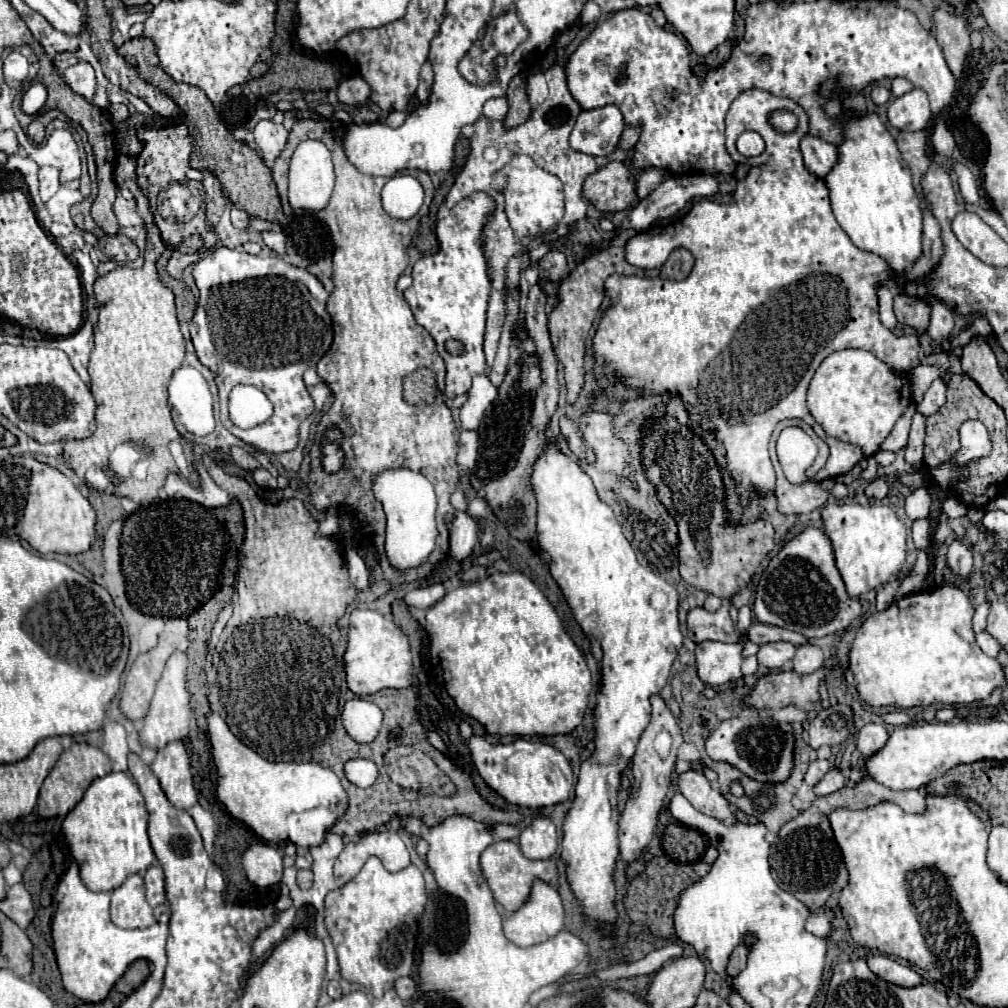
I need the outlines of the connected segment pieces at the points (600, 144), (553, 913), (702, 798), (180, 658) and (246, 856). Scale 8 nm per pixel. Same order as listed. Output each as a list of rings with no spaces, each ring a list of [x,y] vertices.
[[[616,105],[582,111],[570,133],[570,147],[586,155],[606,155],[616,149],[624,119]]]
[[[534,879],[532,891],[530,891],[526,903],[518,911],[514,911],[512,915],[508,915],[504,919],[504,935],[512,943],[516,943],[518,947],[530,947],[530,945],[538,945],[542,941],[548,941],[550,937],[554,937],[562,929],[564,929],[562,897],[552,883],[546,883],[546,881],[540,881],[540,879]]]
[[[686,771],[686,773],[680,773],[678,779],[676,779],[676,785],[678,785],[678,791],[702,813],[710,815],[710,817],[716,817],[720,821],[726,821],[728,825],[734,825],[736,821],[736,815],[734,811],[730,809],[728,801],[724,799],[724,795],[714,789],[710,785],[710,781],[700,773],[700,771]]]
[[[172,653],[162,673],[162,679],[156,685],[148,715],[144,717],[144,725],[140,729],[140,743],[144,747],[158,751],[166,747],[166,743],[170,741],[182,741],[190,731],[190,719],[192,719],[192,709],[190,709],[190,695],[186,691],[186,655]]]
[[[254,843],[242,853],[242,867],[248,881],[258,887],[270,887],[282,879],[283,855],[266,843]]]

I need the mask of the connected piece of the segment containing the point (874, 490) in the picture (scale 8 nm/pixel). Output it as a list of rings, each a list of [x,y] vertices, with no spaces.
[[[878,477],[878,479],[874,479],[872,483],[868,483],[868,487],[864,489],[864,493],[866,493],[868,499],[882,501],[882,499],[886,499],[886,495],[888,495],[888,481],[886,481],[884,477]]]

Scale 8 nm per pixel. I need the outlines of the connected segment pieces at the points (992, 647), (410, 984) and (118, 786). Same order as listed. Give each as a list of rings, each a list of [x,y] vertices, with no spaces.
[[[986,631],[978,633],[978,635],[976,635],[976,641],[978,641],[980,649],[982,649],[988,657],[998,657],[998,653],[1002,651],[1002,645],[1000,645],[990,633],[986,633]]]
[[[400,977],[400,979],[394,983],[394,989],[396,989],[398,997],[408,1003],[408,1001],[412,1001],[412,997],[414,997],[414,993],[416,993],[416,983],[414,983],[412,977]]]
[[[108,773],[90,783],[80,803],[62,821],[64,841],[90,891],[112,891],[122,885],[126,877],[144,873],[156,861],[146,825],[148,811],[144,797],[130,773]]]

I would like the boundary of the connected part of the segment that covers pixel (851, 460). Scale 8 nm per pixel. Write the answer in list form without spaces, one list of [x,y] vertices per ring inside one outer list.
[[[816,423],[816,433],[828,443],[830,447],[830,457],[826,461],[826,465],[822,467],[822,477],[818,477],[818,481],[822,479],[834,479],[838,475],[848,473],[860,459],[864,459],[864,453],[858,445],[852,443],[844,443],[836,437],[830,437],[824,433],[824,429]]]

